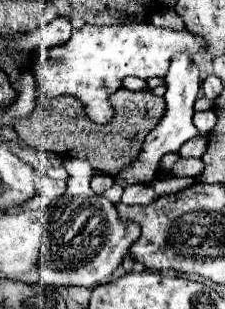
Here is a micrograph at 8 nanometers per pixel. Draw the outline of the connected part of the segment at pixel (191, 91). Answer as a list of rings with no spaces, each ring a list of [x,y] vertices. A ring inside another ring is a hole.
[[[174,56],[172,64],[170,64],[170,72],[166,74],[166,94],[164,94],[164,102],[166,102],[166,112],[162,116],[162,120],[158,122],[158,126],[146,136],[142,152],[140,152],[140,160],[136,160],[130,168],[126,168],[126,172],[122,176],[116,178],[118,184],[128,186],[128,184],[146,184],[152,186],[156,190],[158,196],[162,194],[174,194],[184,190],[186,186],[192,184],[192,178],[170,178],[170,180],[160,180],[156,178],[158,172],[158,164],[160,158],[168,152],[176,152],[180,150],[180,146],[190,140],[200,136],[198,130],[192,124],[192,116],[194,116],[194,102],[200,90],[200,74],[198,74],[198,66],[188,58],[188,56]]]

